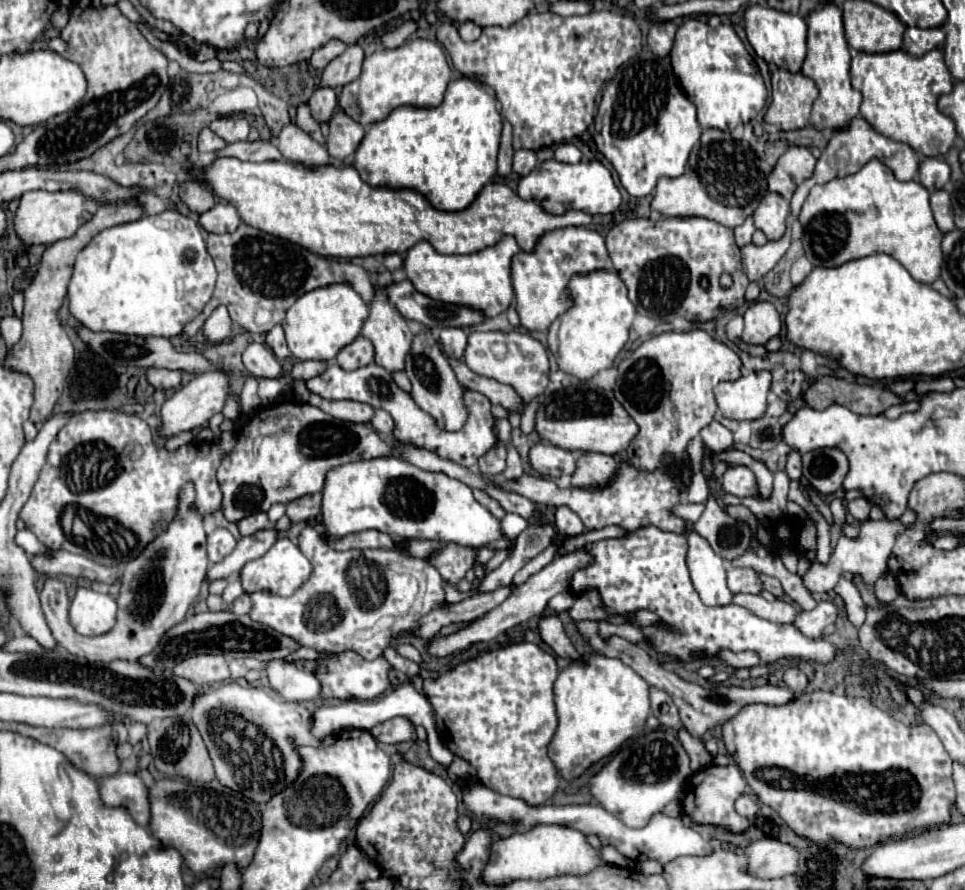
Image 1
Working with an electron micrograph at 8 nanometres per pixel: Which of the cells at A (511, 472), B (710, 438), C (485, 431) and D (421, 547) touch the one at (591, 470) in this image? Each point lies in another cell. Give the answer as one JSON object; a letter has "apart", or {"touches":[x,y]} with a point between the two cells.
{"A":"apart","B":"apart","C":"apart","D":"apart"}

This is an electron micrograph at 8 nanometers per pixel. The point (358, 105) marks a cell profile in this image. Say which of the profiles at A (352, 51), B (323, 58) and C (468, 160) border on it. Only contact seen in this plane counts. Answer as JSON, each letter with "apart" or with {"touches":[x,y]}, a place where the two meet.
{"A":{"touches":[356,78]},"B":"apart","C":{"touches":[414,106]}}

